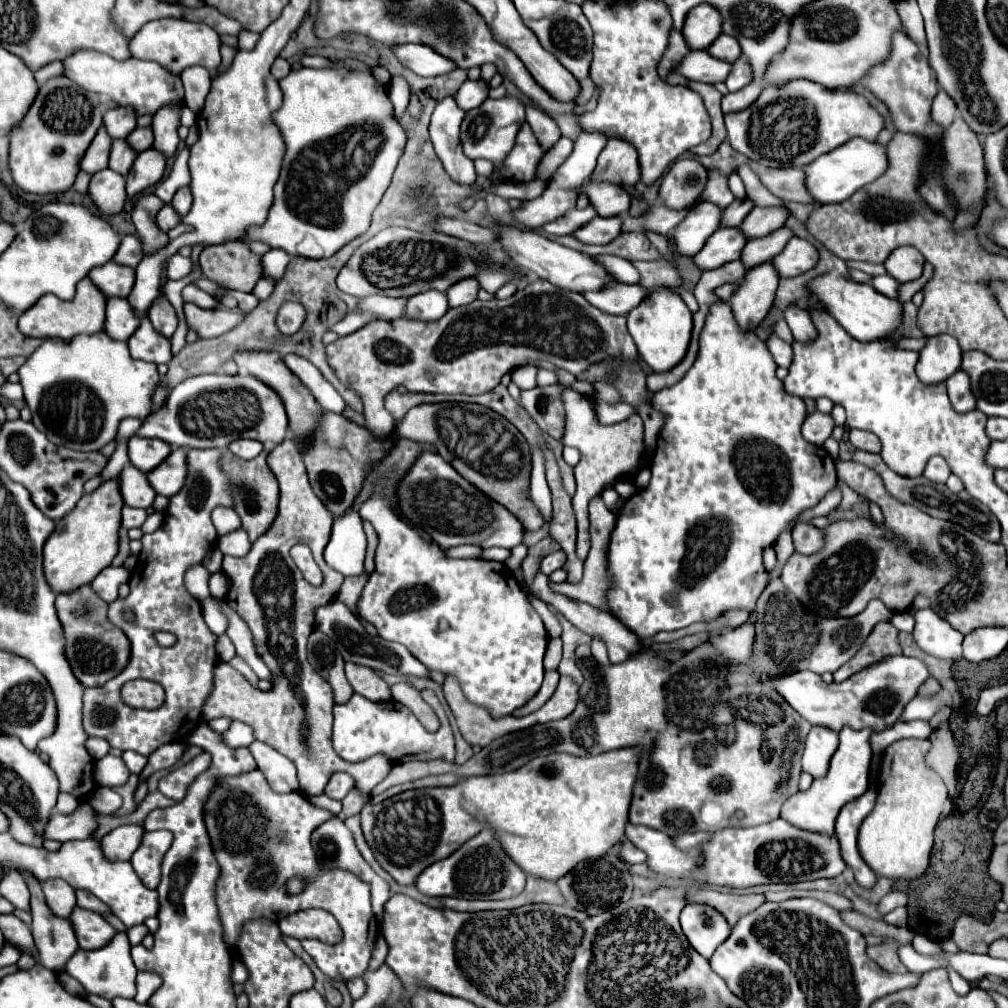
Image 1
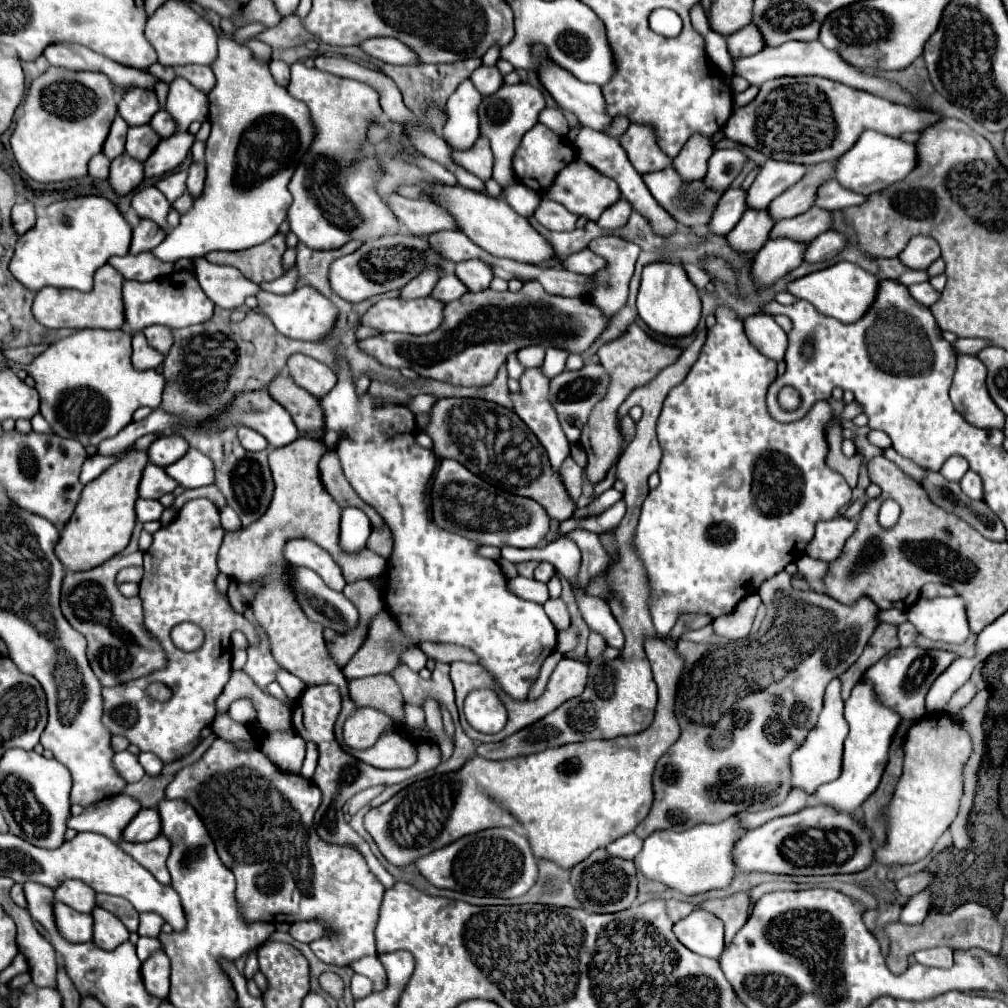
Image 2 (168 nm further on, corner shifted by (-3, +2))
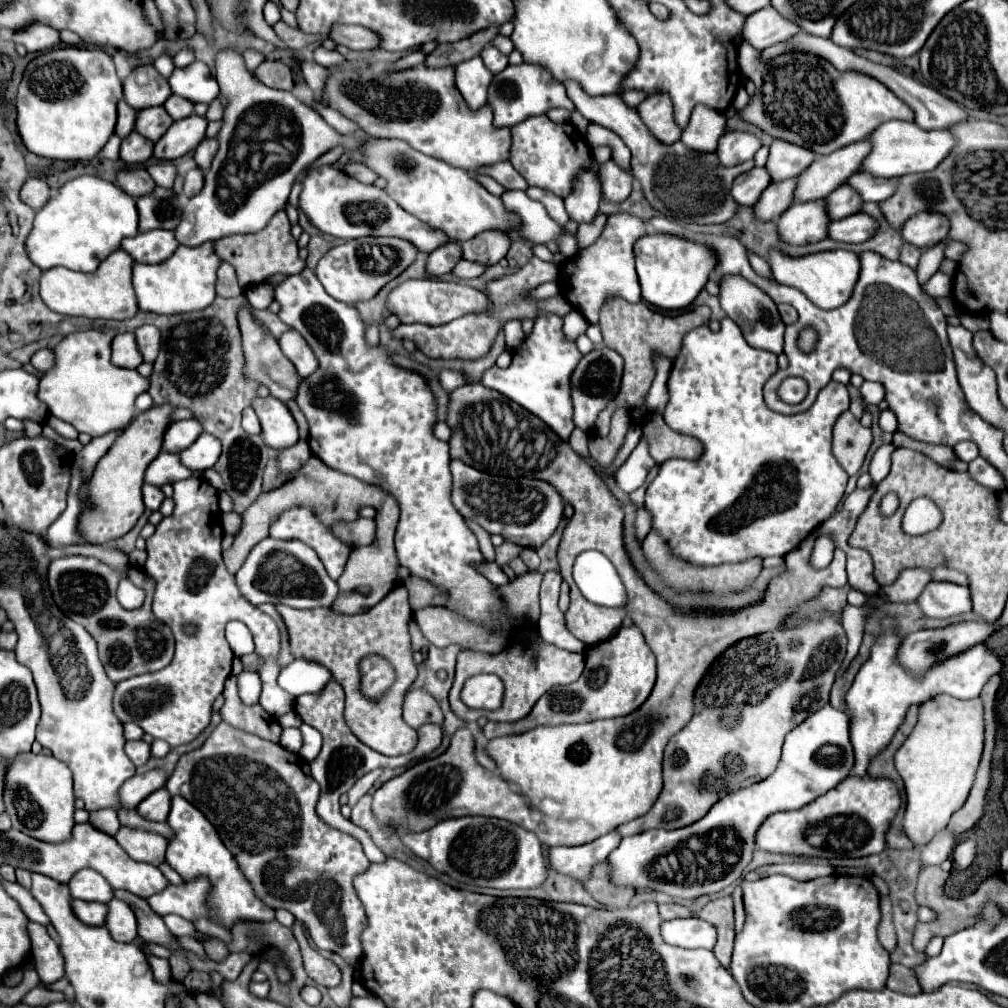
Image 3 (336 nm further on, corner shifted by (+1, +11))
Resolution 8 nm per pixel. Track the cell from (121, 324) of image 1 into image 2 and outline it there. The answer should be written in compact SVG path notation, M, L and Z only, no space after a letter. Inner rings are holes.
M182 271L182 273L170 273L166 277L138 283L138 281L124 281L122 287L122 303L124 303L124 319L126 329L136 333L142 331L148 325L168 325L172 329L190 327L202 321L208 321L212 317L214 303L206 297L202 287L196 281L194 271Z

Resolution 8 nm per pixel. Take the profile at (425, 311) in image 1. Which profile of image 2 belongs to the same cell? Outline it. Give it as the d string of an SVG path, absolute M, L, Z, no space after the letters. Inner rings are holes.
M444 273L438 279L438 285L434 287L434 293L430 293L430 297L434 297L436 301L442 303L450 303L456 301L458 297L462 297L466 293L466 287L458 281L458 277L454 273Z

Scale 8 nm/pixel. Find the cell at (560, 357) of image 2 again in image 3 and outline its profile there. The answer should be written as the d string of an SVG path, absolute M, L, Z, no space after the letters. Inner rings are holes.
M572 310L564 316L564 334L572 340L576 340L580 334L584 334L588 328L588 322L586 318L578 312L578 310Z

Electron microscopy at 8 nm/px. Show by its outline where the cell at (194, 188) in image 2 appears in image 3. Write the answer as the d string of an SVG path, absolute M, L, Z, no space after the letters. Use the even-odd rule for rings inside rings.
M204 138L204 140L198 144L198 148L196 148L194 162L196 162L202 170L208 170L212 158L216 156L216 152L218 152L218 140L216 140L216 138Z

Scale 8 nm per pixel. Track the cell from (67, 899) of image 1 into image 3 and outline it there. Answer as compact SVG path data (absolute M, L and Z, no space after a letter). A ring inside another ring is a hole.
M92 868L80 870L74 874L74 880L68 882L74 898L90 900L90 902L110 902L114 898L114 888Z

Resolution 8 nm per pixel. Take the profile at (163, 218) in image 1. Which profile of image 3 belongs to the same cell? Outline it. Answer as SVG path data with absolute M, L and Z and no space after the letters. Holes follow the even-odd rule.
M194 166L192 170L188 170L188 174L184 178L184 194L196 196L202 190L202 184L204 184L204 172L198 166Z

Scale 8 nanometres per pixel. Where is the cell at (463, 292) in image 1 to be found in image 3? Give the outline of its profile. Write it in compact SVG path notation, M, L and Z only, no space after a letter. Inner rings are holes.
M480 232L478 236L462 242L464 258L472 262L480 262L484 266L492 266L498 260L502 260L512 244L512 238L508 232Z

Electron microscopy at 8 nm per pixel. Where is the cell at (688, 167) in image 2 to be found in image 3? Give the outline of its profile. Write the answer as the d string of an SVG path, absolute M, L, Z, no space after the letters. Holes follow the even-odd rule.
M698 104L692 110L690 122L682 132L682 142L690 150L698 152L714 152L718 146L718 138L724 134L726 116L714 108Z

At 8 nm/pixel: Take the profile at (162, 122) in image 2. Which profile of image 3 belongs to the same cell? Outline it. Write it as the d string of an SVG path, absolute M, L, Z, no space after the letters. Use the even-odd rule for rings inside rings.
M172 94L172 96L166 100L164 108L168 110L168 114L170 114L174 120L182 120L182 118L186 118L186 116L192 114L194 102L190 102L190 100L182 98L182 96L174 96L174 94Z

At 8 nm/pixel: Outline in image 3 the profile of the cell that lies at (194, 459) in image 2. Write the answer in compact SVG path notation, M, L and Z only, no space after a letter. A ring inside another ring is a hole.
M204 432L190 448L180 452L180 458L182 458L182 464L192 468L194 472L202 472L216 464L220 452L222 452L222 442Z

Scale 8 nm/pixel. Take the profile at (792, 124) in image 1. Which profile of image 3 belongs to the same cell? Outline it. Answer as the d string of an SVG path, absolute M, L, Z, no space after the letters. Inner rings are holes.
M746 40L740 44L738 64L756 86L754 98L740 114L746 122L756 124L774 138L784 138L816 154L830 154L868 138L878 124L914 120L910 106L872 76L864 76L862 72L838 72L830 62L802 52L786 52L768 62L762 62L760 54L762 52L752 48Z

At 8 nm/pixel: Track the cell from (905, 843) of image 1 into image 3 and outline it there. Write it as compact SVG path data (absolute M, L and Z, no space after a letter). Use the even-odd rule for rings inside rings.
M936 696L920 706L918 724L898 748L896 770L908 792L904 832L916 846L928 844L934 834L948 826L950 816L962 808L974 784L974 776L984 748L984 704L980 698L958 700Z

